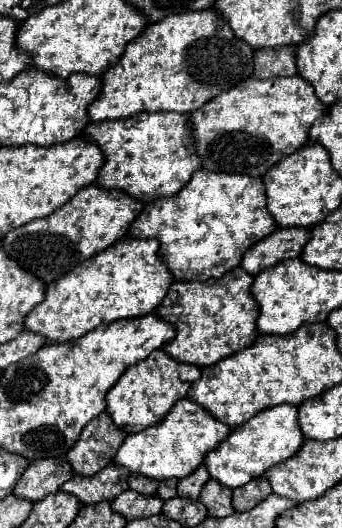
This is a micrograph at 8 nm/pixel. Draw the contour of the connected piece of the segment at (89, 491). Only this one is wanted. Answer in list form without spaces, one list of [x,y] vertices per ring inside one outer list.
[[[105,466],[95,476],[75,476],[61,486],[61,492],[77,496],[83,504],[97,504],[103,500],[113,500],[121,492],[125,492],[129,472],[117,466]]]

